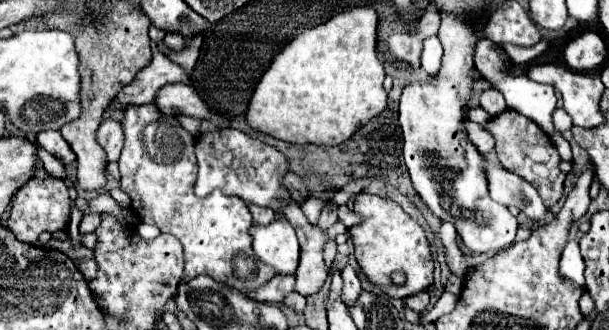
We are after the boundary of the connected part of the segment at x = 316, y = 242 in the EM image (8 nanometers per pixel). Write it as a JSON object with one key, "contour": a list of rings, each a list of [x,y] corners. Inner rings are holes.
{"contour":[[[296,202],[288,210],[284,210],[284,216],[294,226],[300,242],[300,266],[296,270],[294,290],[302,296],[310,296],[320,290],[328,276],[328,268],[324,262],[326,242],[346,232],[346,228],[340,222],[330,226],[328,230],[310,224]]]}

